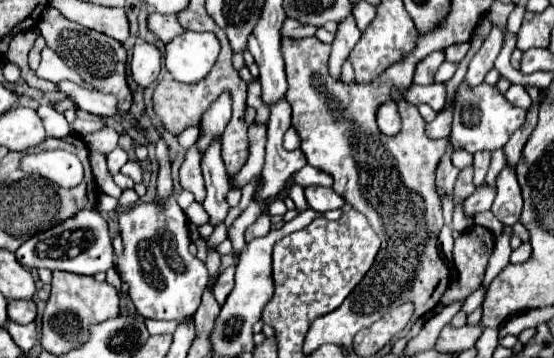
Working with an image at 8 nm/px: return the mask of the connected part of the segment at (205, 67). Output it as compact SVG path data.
M184 32L166 44L164 66L174 80L196 84L210 72L218 52L220 44L212 32Z

